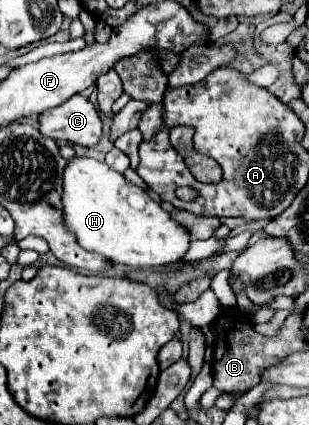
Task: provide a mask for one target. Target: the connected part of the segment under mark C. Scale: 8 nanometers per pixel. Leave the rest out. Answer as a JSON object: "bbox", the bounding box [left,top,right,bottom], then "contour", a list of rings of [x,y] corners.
{"bbox":[41,94,105,146],"contour":[[[81,94],[71,96],[65,104],[41,114],[41,134],[57,142],[95,146],[105,136],[103,120],[95,104]]]}

